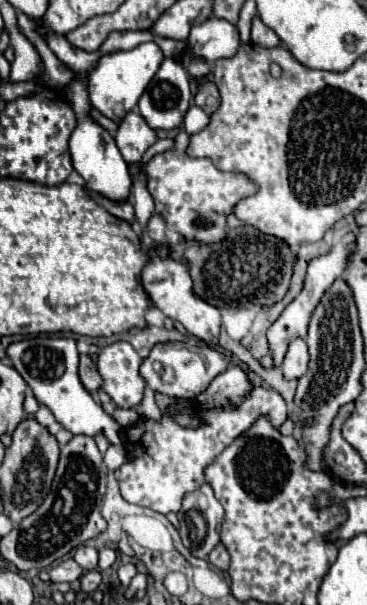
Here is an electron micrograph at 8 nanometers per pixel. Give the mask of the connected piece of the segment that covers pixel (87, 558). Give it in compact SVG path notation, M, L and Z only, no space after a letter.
M79 546L73 554L73 560L83 568L83 570L95 570L97 568L97 550L89 546Z

